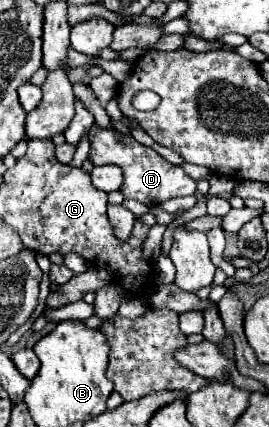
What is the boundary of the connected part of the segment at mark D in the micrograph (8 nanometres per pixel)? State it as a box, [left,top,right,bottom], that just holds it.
[88,123,196,207]

